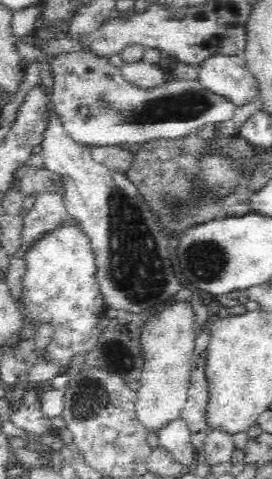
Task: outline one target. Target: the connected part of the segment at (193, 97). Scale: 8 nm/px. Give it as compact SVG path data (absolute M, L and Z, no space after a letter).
M85 50L57 53L43 56L43 64L52 76L52 113L58 123L67 132L71 141L87 147L119 146L123 143L151 143L153 140L171 140L183 137L206 123L229 121L233 117L235 107L227 100L204 91L199 80L171 80L152 88L140 88L124 78L119 67L114 67L108 57L100 57L96 53Z

